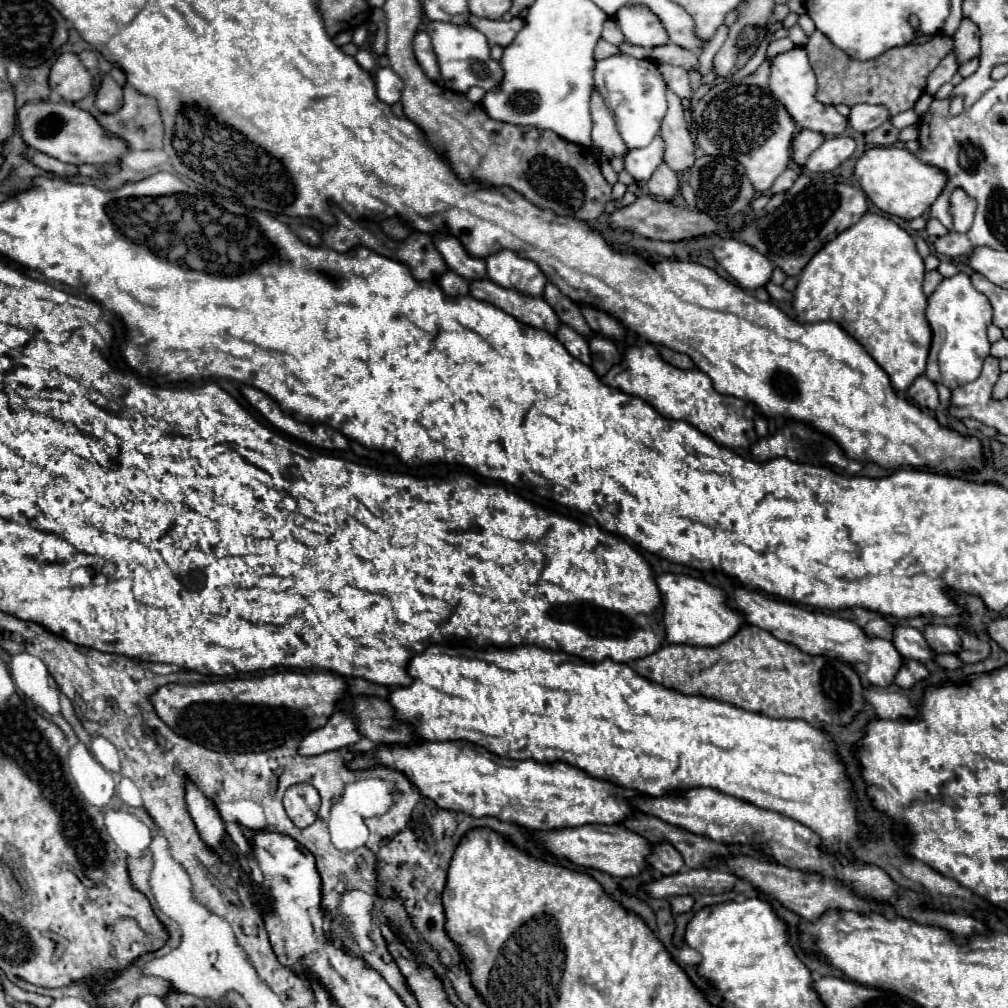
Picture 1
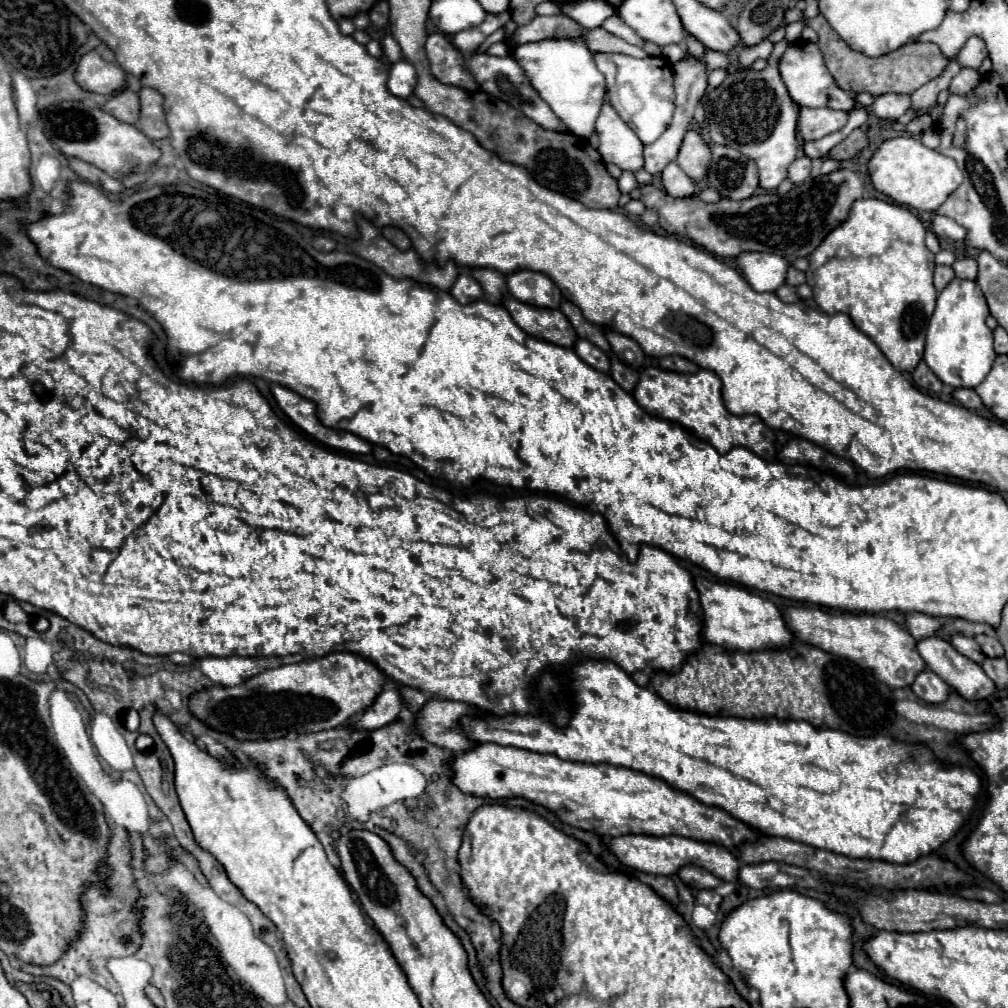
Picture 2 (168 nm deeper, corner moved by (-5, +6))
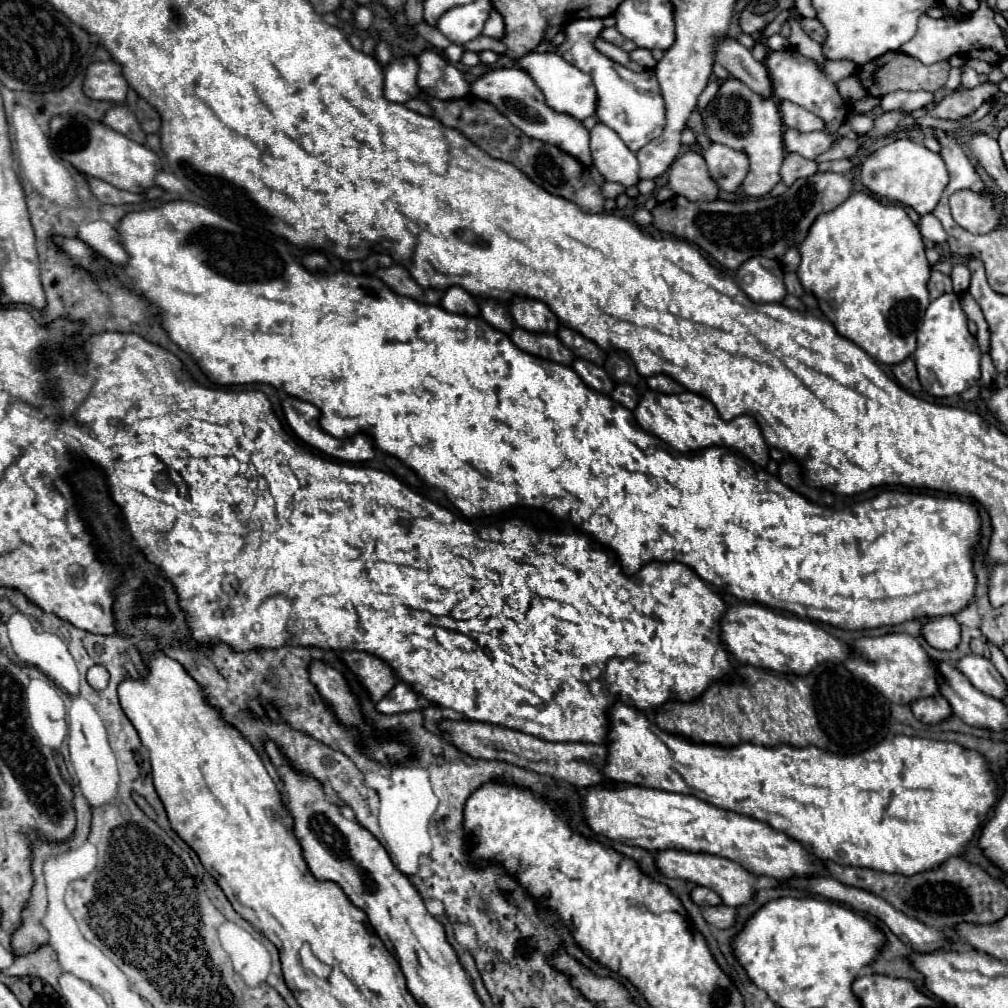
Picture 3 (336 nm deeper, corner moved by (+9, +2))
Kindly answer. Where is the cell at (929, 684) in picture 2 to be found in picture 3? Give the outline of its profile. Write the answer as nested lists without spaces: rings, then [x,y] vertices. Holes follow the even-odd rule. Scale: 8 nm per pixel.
[[[934,694],[928,698],[918,698],[910,704],[910,708],[912,708],[912,714],[924,724],[936,724],[952,714],[948,700],[940,694]]]

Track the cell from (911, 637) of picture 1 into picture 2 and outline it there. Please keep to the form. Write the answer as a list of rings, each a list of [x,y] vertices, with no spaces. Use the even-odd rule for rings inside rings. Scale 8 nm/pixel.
[[[938,636],[924,638],[918,642],[918,652],[926,666],[950,684],[964,700],[978,702],[996,694],[996,684],[986,672],[976,662],[962,656],[950,642]]]

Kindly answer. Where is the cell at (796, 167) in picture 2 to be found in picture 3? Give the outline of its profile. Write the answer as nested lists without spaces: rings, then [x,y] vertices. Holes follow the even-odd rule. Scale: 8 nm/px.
[[[788,154],[784,158],[784,164],[780,168],[780,176],[782,176],[782,182],[786,186],[794,184],[798,178],[808,178],[812,174],[816,174],[816,162],[814,160],[808,160],[808,158],[802,158],[798,154]]]

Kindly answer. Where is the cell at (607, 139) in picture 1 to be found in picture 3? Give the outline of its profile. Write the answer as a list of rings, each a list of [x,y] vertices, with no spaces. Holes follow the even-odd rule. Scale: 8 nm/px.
[[[602,122],[590,130],[590,152],[594,166],[608,182],[618,182],[628,188],[640,180],[636,154],[628,150],[622,138]]]

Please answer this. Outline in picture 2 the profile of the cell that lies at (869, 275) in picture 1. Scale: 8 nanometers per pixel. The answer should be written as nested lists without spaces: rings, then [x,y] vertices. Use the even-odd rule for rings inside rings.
[[[878,198],[856,200],[850,208],[848,220],[834,228],[822,244],[810,256],[810,268],[806,270],[806,280],[814,290],[814,300],[828,312],[844,312],[852,322],[882,350],[890,364],[898,370],[912,370],[924,356],[924,340],[930,316],[936,306],[936,288],[932,284],[934,274],[934,254],[924,244],[926,228],[916,214],[906,206],[890,204]]]

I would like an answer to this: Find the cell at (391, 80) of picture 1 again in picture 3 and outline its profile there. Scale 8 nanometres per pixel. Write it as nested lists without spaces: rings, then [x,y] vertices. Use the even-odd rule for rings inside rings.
[[[414,56],[392,60],[384,68],[384,98],[402,104],[414,98],[420,92],[416,84],[416,72],[418,72],[418,62]]]

